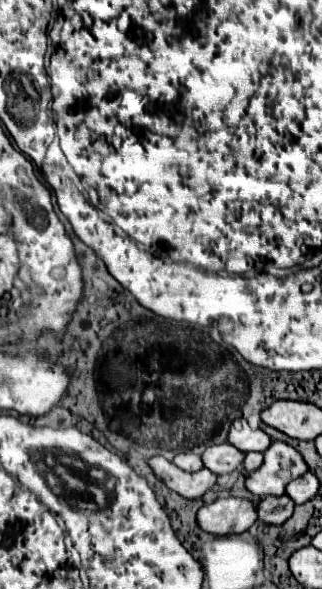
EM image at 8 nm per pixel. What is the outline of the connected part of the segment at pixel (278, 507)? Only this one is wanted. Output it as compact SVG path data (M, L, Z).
M285 494L261 498L261 502L257 504L257 522L283 524L287 518L291 518L293 506L295 504L291 504L291 498L287 498Z

